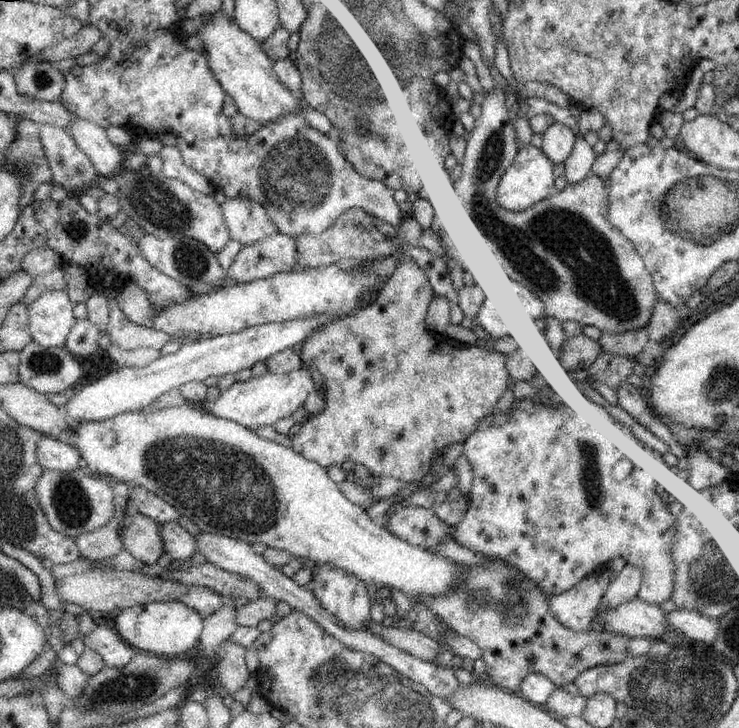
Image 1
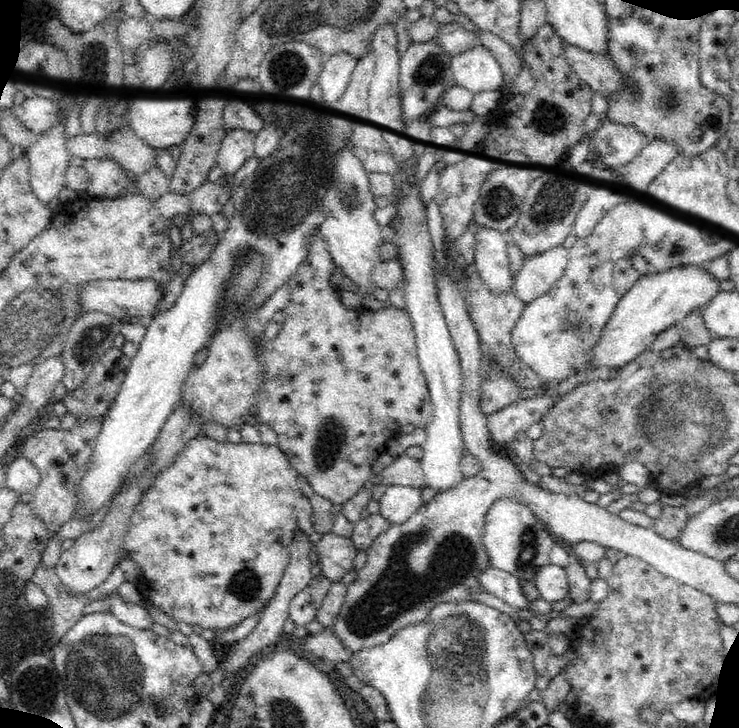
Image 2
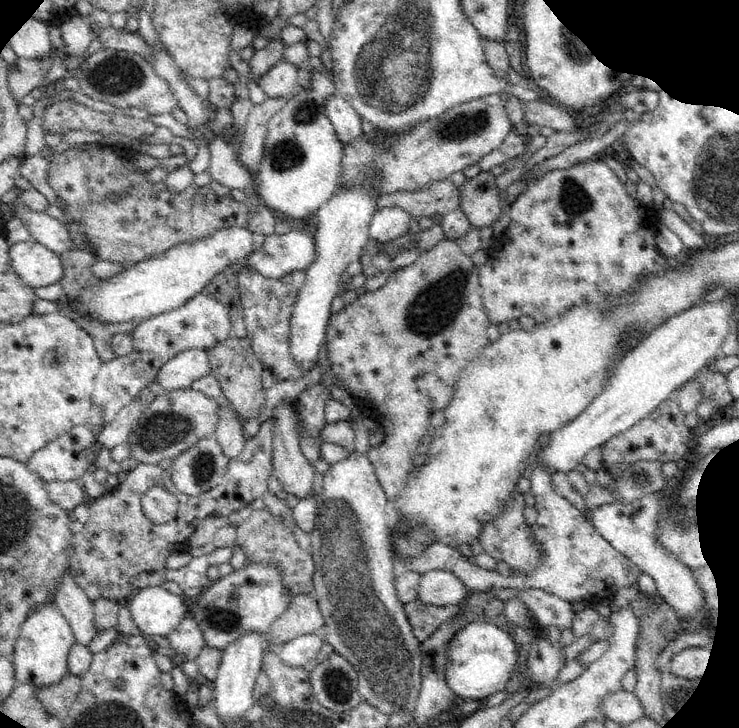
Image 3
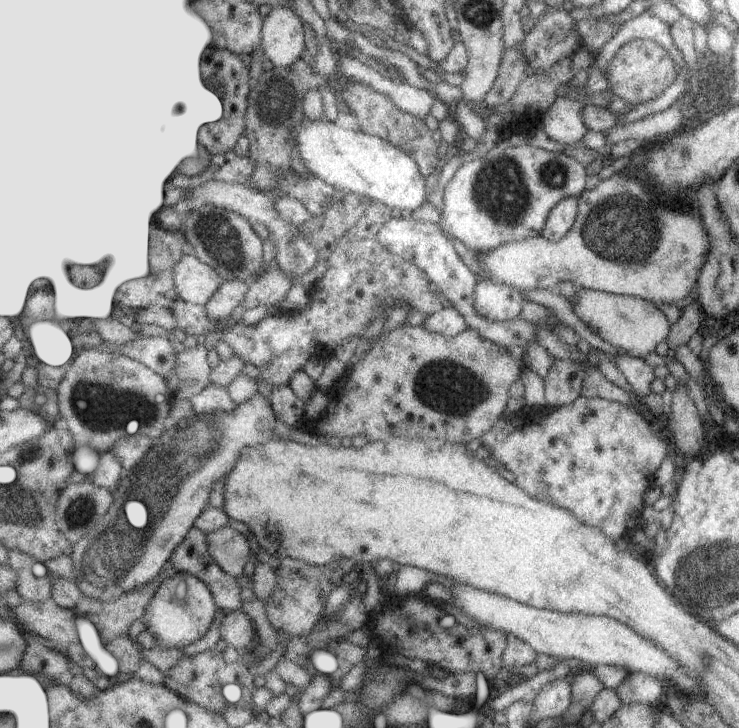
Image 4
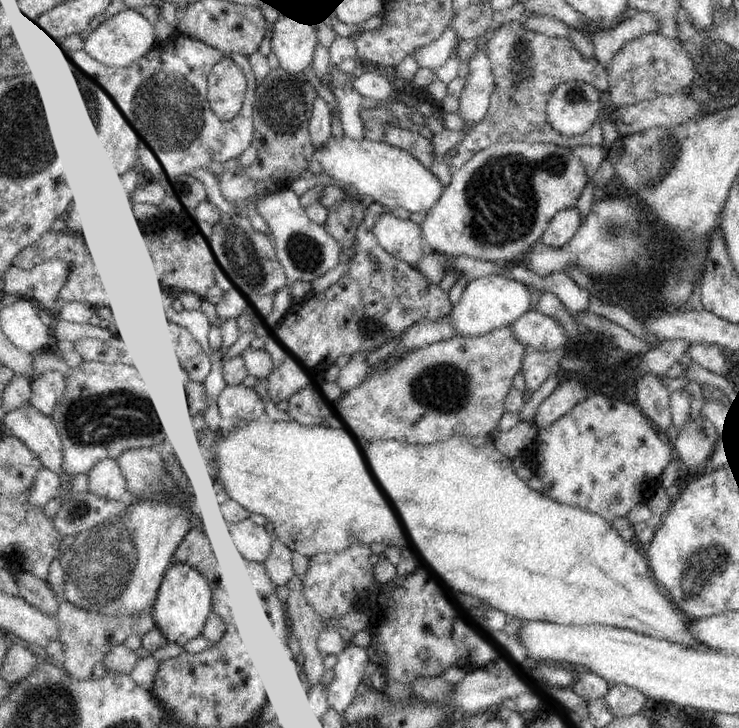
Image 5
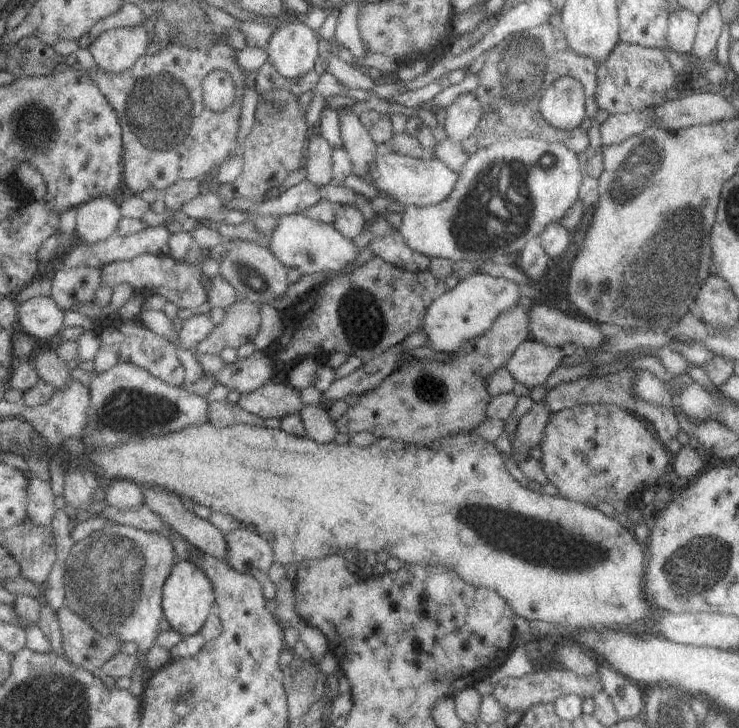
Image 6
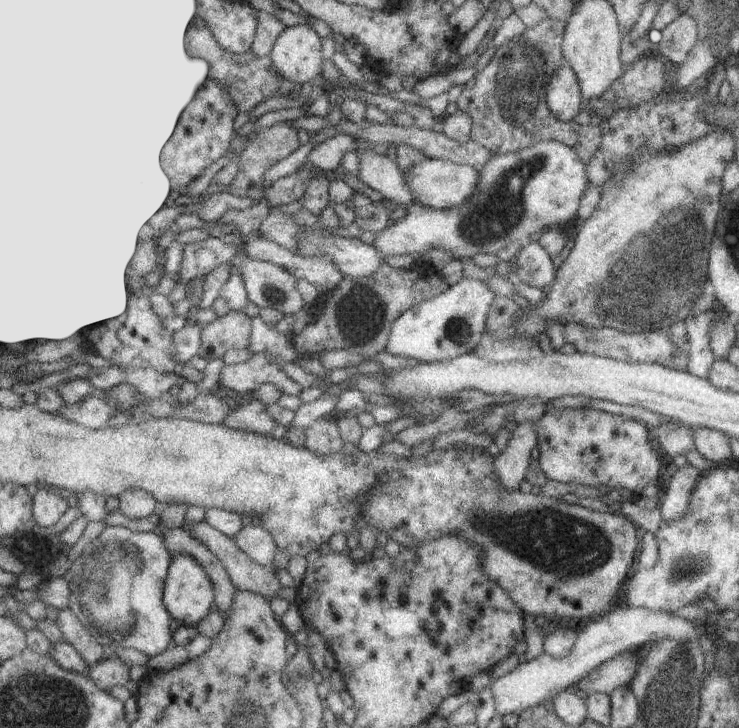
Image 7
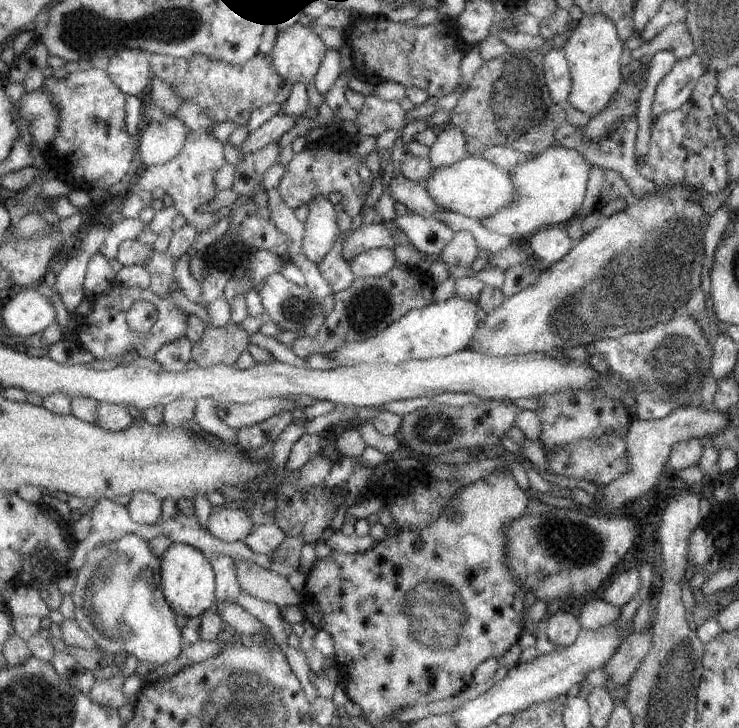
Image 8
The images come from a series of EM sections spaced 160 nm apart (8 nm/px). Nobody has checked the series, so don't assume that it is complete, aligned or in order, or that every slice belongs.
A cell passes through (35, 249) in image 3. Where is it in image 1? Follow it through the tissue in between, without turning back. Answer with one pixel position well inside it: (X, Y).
(257, 9)

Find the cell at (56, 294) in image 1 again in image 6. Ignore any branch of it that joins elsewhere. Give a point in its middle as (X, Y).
(42, 318)

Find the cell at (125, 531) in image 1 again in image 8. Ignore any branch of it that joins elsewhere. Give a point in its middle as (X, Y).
(216, 727)

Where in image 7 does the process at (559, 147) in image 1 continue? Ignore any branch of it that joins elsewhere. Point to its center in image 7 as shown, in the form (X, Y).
(564, 98)

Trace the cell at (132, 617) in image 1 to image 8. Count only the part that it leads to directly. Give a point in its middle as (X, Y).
(189, 578)

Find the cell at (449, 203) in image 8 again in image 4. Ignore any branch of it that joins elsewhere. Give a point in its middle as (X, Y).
(352, 161)

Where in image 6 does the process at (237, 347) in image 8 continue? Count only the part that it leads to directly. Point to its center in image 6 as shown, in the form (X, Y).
(243, 321)

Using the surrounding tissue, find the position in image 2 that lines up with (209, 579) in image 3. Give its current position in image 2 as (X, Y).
(440, 113)

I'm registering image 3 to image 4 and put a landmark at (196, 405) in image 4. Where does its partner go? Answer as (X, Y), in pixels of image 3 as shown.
(312, 533)

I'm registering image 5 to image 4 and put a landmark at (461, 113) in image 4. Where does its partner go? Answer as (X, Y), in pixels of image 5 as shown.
(460, 114)

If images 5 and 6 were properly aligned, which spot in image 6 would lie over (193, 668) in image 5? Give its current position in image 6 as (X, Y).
(198, 668)

